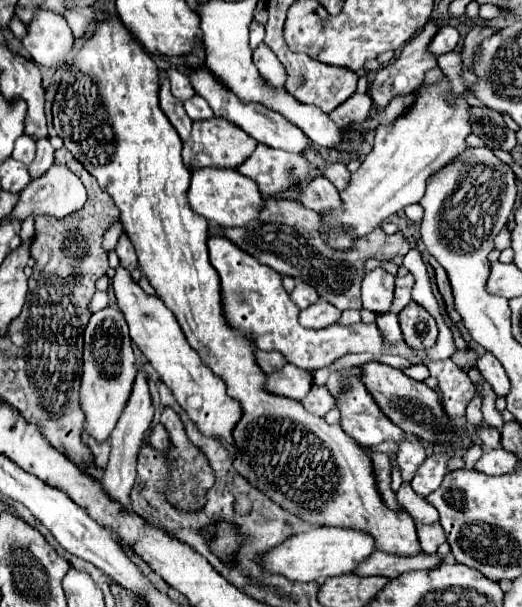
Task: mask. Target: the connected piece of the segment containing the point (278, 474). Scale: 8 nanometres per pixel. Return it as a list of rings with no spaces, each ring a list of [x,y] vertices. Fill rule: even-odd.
[[[106,17],[98,23],[78,55],[72,57],[72,61],[62,71],[52,105],[54,129],[56,135],[64,141],[64,147],[114,199],[116,207],[120,209],[124,231],[136,249],[142,273],[148,277],[150,285],[156,289],[156,295],[174,313],[174,317],[180,317],[180,327],[186,333],[192,349],[196,349],[202,363],[208,365],[226,383],[228,395],[240,401],[244,415],[234,431],[234,441],[238,447],[236,471],[240,471],[240,475],[244,475],[254,487],[260,487],[260,491],[264,491],[264,495],[268,495],[274,503],[280,503],[280,507],[292,511],[306,523],[348,529],[352,527],[354,531],[368,533],[374,539],[376,549],[390,555],[412,557],[422,553],[412,517],[400,511],[390,511],[382,503],[372,475],[370,457],[350,435],[344,433],[340,423],[330,425],[324,421],[324,417],[316,417],[304,411],[298,401],[284,399],[262,389],[266,375],[260,371],[260,367],[256,367],[256,359],[252,359],[252,343],[248,343],[248,339],[242,335],[236,335],[236,331],[228,327],[222,315],[218,285],[220,279],[210,265],[206,247],[208,221],[188,207],[186,191],[190,187],[190,171],[180,157],[182,141],[158,105],[158,73],[160,69],[144,51],[140,41],[132,35],[132,31],[128,31],[118,17]]]

